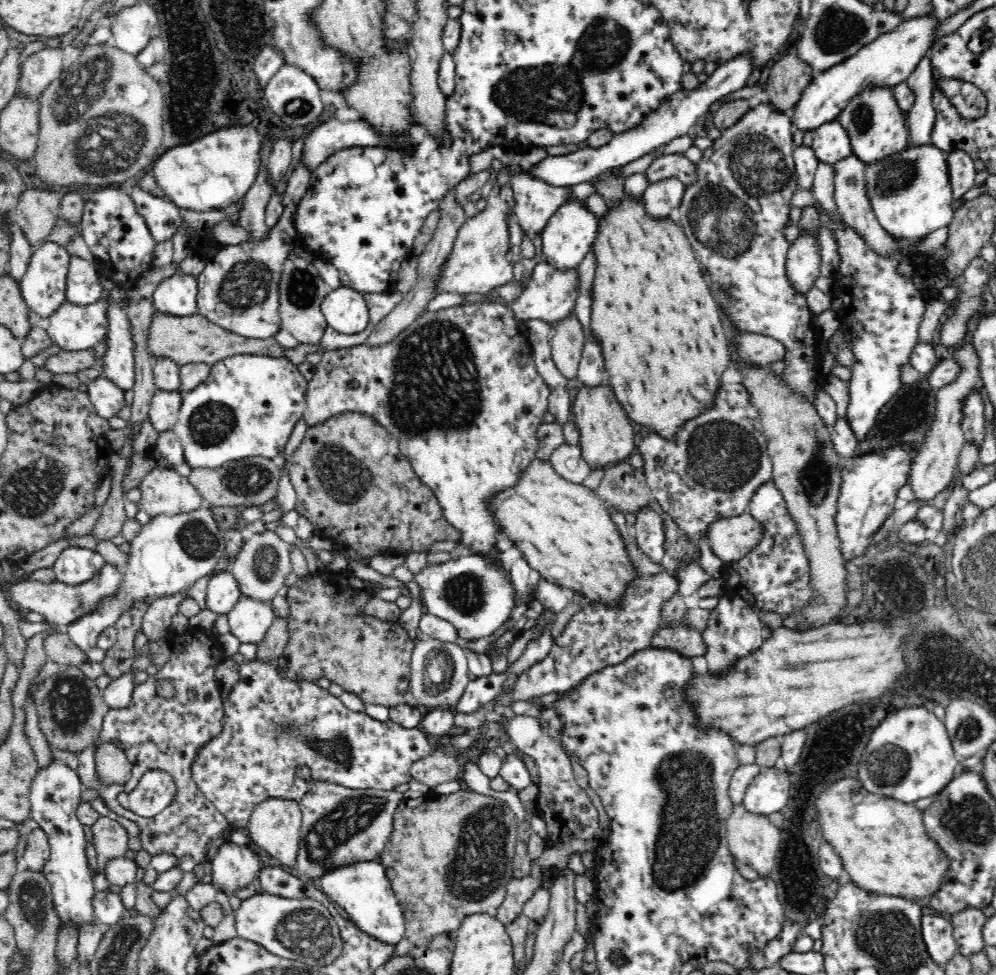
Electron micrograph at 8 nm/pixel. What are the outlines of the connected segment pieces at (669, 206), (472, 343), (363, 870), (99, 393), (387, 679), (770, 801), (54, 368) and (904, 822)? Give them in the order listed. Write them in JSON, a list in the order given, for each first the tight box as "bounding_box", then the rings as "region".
[{"bounding_box":[642,176,684,218],"region":[[[669,176],[649,182],[642,196],[648,215],[654,218],[675,215],[684,191],[684,182],[678,177]]]},{"bounding_box":[303,301,551,563],"region":[[[494,301],[465,303],[418,315],[414,322],[403,332],[400,332],[395,340],[389,344],[374,348],[370,348],[366,344],[350,346],[327,351],[321,355],[320,362],[313,367],[312,378],[307,382],[306,411],[303,418],[308,426],[324,422],[327,418],[342,412],[358,412],[374,417],[396,439],[399,451],[408,460],[418,479],[434,491],[438,503],[442,507],[444,518],[462,533],[461,540],[470,547],[470,550],[476,553],[486,553],[492,561],[509,563],[510,559],[506,555],[501,555],[493,548],[494,534],[498,534],[499,530],[497,530],[497,522],[494,522],[493,519],[493,511],[489,510],[487,502],[500,489],[507,489],[516,484],[520,474],[536,457],[537,438],[535,432],[542,422],[541,416],[548,412],[551,394],[548,384],[538,375],[524,319],[519,319],[512,308],[504,303],[495,303]]]},{"bounding_box":[320,862,405,945],"region":[[[359,862],[327,873],[320,878],[322,890],[328,894],[350,919],[367,936],[386,945],[396,945],[405,938],[405,918],[400,903],[392,891],[382,862]]]},{"bounding_box":[88,377,126,418],"region":[[[100,377],[88,386],[90,403],[100,418],[112,418],[126,405],[124,390],[116,387],[109,379]]]},{"bounding_box":[276,569,418,707],"region":[[[326,569],[316,576],[298,577],[289,586],[286,596],[290,604],[290,614],[287,616],[289,642],[276,660],[278,671],[294,681],[314,681],[320,676],[326,676],[330,682],[339,684],[344,691],[358,695],[368,704],[387,707],[409,704],[416,707],[418,701],[409,689],[414,639],[402,625],[393,621],[382,621],[361,612],[366,601],[375,596],[377,586],[380,585],[347,573],[331,576]]]},{"bounding_box":[743,766,790,814],"region":[[[784,766],[761,768],[748,785],[743,803],[747,810],[759,814],[781,812],[788,803],[790,789],[789,772]]]},{"bounding_box":[41,349,99,376],"region":[[[90,349],[84,351],[60,351],[58,354],[48,356],[41,368],[54,376],[58,374],[75,374],[92,366],[99,367],[96,357],[94,357],[94,351]]]},{"bounding_box":[817,776,952,900],"region":[[[854,776],[850,780],[836,782],[832,788],[826,788],[826,792],[817,800],[817,810],[825,841],[834,846],[835,852],[844,862],[844,871],[858,887],[888,896],[926,900],[945,884],[948,872],[952,869],[952,859],[943,852],[938,842],[928,836],[922,824],[922,811],[913,803],[880,798],[868,792]]]}]

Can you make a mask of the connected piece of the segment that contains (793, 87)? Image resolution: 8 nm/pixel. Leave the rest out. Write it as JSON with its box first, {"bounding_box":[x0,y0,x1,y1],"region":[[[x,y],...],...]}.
{"bounding_box":[766,49,814,113],"region":[[[789,49],[771,67],[766,81],[769,102],[778,110],[790,113],[814,75],[812,65],[800,59],[795,49]]]}

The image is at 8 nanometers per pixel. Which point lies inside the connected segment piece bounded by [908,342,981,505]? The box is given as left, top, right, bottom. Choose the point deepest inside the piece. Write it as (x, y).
(934, 467)

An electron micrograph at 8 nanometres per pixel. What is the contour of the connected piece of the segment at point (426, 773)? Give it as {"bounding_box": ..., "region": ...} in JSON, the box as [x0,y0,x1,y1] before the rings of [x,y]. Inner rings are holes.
{"bounding_box":[410,749,462,789],"region":[[[439,749],[435,750],[432,756],[414,762],[410,772],[414,782],[420,782],[420,784],[433,789],[438,784],[459,779],[462,773],[461,769],[456,757]]]}

